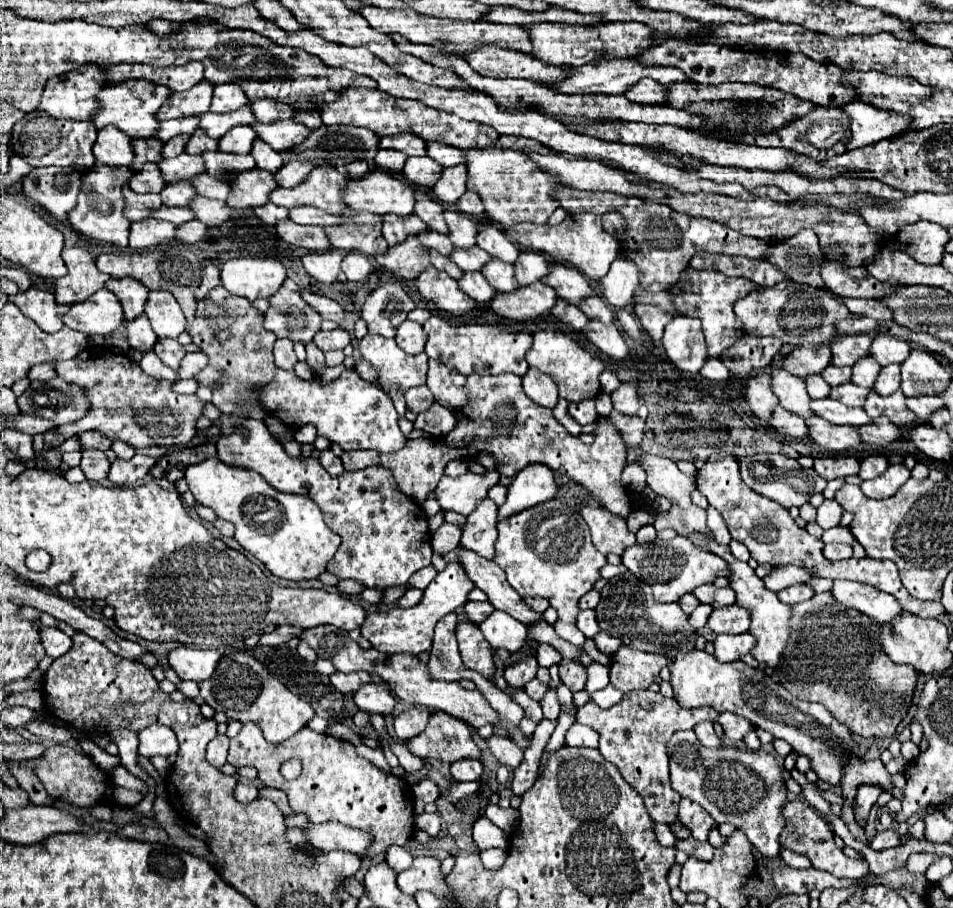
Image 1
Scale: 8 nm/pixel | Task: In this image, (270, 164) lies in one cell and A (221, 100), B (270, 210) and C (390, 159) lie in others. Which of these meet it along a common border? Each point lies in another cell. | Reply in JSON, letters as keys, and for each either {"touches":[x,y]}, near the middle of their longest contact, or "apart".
{"A":"apart","B":"apart","C":"apart"}

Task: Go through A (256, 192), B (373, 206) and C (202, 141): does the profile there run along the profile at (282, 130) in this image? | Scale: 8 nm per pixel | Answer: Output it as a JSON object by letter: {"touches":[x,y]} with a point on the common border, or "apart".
{"A":"apart","B":"apart","C":"apart"}

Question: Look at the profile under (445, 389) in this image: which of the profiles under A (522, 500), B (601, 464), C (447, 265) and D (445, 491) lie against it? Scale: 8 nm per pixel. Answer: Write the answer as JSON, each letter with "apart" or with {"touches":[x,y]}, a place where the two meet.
{"A":"apart","B":{"touches":[468,395]},"C":"apart","D":"apart"}

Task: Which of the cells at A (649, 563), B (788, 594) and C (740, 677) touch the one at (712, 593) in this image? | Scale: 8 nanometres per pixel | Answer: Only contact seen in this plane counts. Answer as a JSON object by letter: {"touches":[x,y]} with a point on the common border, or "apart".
{"A":{"touches":[700,585]},"B":"apart","C":"apart"}

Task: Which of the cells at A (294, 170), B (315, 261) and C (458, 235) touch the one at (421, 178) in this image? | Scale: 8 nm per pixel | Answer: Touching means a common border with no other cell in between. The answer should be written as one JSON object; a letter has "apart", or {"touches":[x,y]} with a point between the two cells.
{"A":"apart","B":"apart","C":"apart"}

